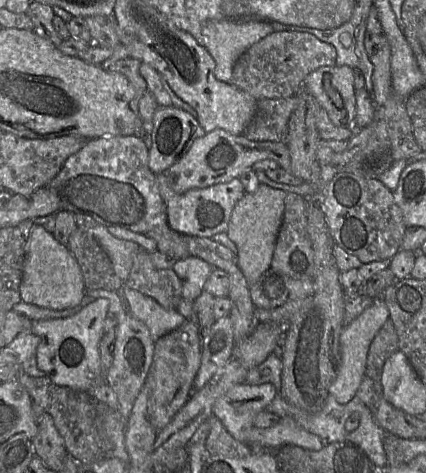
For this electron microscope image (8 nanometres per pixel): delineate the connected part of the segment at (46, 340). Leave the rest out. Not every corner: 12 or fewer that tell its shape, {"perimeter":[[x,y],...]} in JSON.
{"perimeter":[[107,298],[33,320],[39,370],[118,410],[102,380]]}

